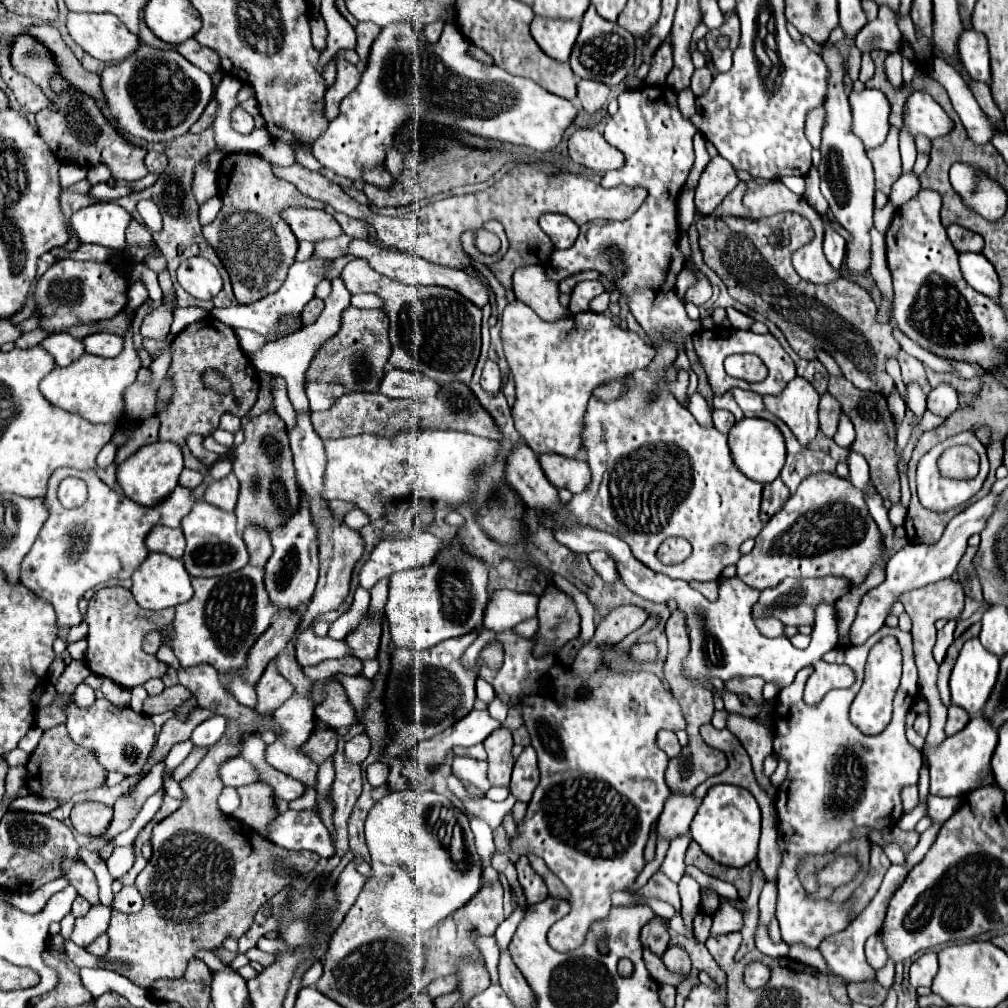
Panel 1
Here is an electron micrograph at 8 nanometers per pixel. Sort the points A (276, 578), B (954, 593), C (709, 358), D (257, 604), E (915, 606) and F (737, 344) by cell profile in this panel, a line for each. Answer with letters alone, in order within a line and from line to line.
A
B E
C F
D

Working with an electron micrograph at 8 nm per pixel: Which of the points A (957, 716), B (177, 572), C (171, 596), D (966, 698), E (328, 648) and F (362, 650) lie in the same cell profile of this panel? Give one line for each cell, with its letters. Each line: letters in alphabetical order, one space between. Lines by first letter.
A
B C
D
E
F

